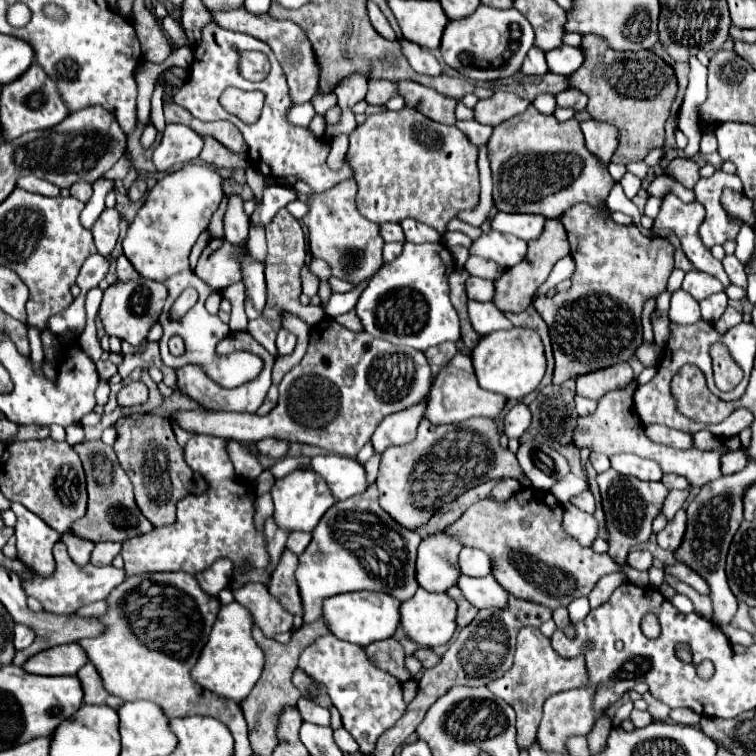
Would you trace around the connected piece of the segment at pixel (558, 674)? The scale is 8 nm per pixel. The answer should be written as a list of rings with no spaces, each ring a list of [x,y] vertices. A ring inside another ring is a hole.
[[[524,627],[518,633],[512,669],[504,677],[500,677],[488,685],[488,689],[496,697],[504,699],[506,703],[510,703],[514,707],[514,711],[518,715],[516,729],[518,729],[520,747],[530,747],[536,741],[536,729],[542,719],[542,705],[550,695],[568,691],[568,689],[584,689],[584,687],[588,687],[588,673],[586,673],[584,659],[582,657],[576,657],[576,659],[560,657],[552,649],[550,639],[544,637],[540,633],[540,629],[536,629],[536,627]]]

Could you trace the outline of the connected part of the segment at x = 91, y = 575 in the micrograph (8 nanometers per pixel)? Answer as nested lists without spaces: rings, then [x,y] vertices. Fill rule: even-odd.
[[[60,541],[53,547],[54,561],[56,561],[56,569],[50,577],[40,577],[36,575],[34,569],[30,569],[32,577],[30,579],[22,579],[22,589],[28,597],[34,597],[42,603],[44,611],[48,613],[76,613],[76,611],[52,611],[52,609],[80,609],[82,605],[106,599],[108,593],[118,587],[124,581],[124,569],[116,569],[114,565],[106,565],[106,567],[96,567],[92,563],[76,565],[70,557],[68,557],[68,549],[66,545]]]

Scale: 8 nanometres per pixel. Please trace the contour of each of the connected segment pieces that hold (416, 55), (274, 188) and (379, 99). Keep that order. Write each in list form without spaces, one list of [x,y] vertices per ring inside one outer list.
[[[400,37],[398,41],[400,41],[402,51],[404,51],[404,55],[406,55],[406,59],[408,59],[408,63],[412,65],[414,71],[424,73],[424,75],[440,75],[442,73],[442,67],[438,63],[438,59],[428,49],[422,49],[416,43],[404,41],[404,37]]]
[[[270,185],[264,189],[264,201],[262,205],[250,215],[250,219],[254,223],[262,223],[266,225],[278,209],[286,207],[290,201],[296,201],[298,199],[298,191],[294,187],[288,187],[288,185]]]
[[[376,79],[376,81],[370,81],[368,85],[366,101],[370,105],[384,105],[392,95],[396,95],[396,85],[386,79]]]

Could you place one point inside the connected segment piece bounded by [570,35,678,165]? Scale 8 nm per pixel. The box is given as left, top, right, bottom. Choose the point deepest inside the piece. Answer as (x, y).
(634, 90)

